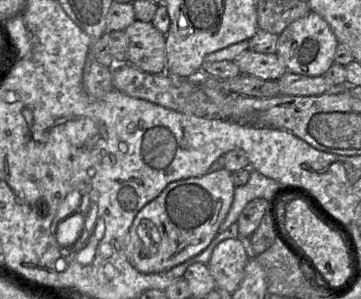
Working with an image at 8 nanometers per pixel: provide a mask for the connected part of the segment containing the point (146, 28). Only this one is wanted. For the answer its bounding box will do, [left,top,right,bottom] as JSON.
[125,20,166,73]

